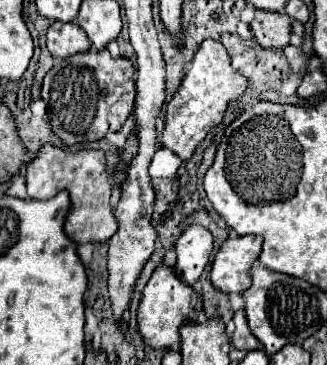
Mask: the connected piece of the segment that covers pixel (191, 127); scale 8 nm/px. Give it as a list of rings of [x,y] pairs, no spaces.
[[[211,38],[205,40],[199,46],[189,66],[189,72],[183,76],[177,92],[167,104],[165,126],[159,136],[159,146],[171,150],[181,160],[189,160],[197,144],[205,140],[211,128],[215,128],[223,120],[229,102],[235,102],[245,92],[245,88],[247,88],[247,78],[243,78],[237,70],[231,68],[231,58],[225,46]]]

